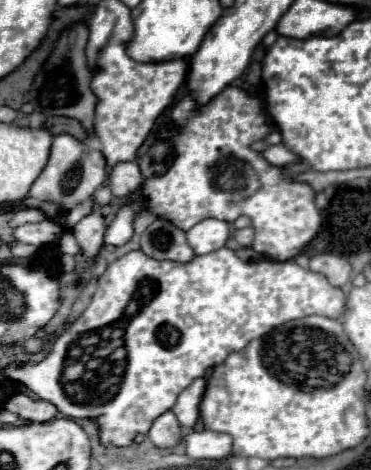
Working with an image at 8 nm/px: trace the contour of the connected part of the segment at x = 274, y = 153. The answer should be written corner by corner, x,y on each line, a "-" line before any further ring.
272,145
272,147
268,147
262,155
264,155
270,163
274,163
274,165
292,165
292,163
296,163
296,161
300,159
294,151
290,151
290,149
284,147
284,145

